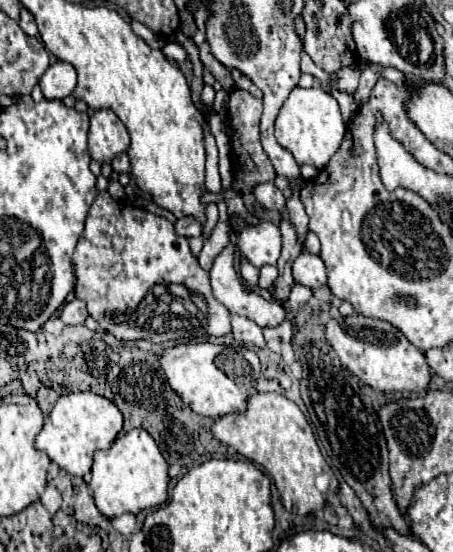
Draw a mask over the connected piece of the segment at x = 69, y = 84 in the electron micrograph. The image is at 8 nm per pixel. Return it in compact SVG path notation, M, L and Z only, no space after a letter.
M57 61L55 65L49 65L49 69L41 77L39 85L47 99L63 99L63 97L71 95L77 85L75 67L71 63Z

